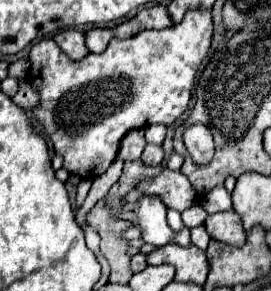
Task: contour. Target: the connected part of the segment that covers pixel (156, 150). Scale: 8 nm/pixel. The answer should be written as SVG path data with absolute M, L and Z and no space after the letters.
M146 145L140 159L144 161L144 165L160 165L164 159L164 151L160 145Z

